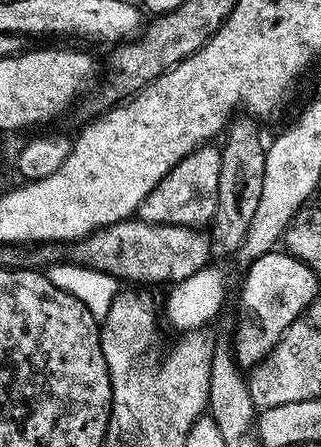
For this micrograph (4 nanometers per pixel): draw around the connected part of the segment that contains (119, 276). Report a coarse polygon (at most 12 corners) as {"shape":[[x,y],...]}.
{"shape":[[119,220],[71,259],[120,282],[177,282],[209,263],[200,228]]}

